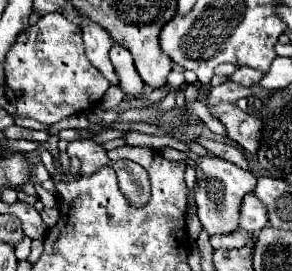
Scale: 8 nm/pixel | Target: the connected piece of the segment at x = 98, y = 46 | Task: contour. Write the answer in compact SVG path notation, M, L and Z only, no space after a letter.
M88 17L84 19L84 49L86 49L86 57L90 59L90 63L108 79L110 85L118 85L118 75L112 67L112 63L108 61L108 31L104 31L100 25L92 23Z

